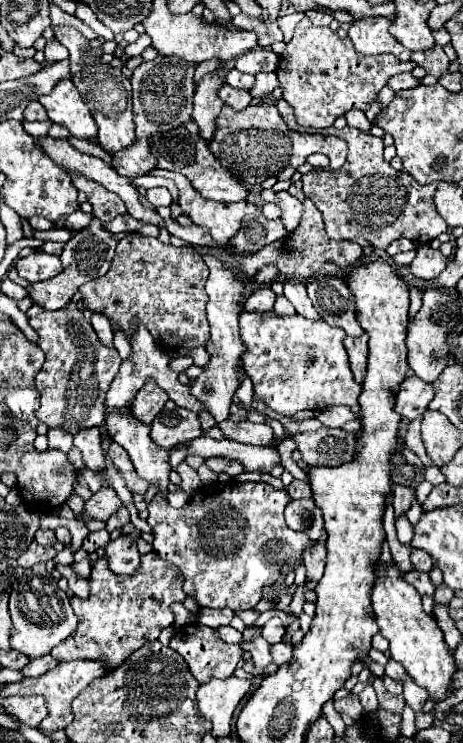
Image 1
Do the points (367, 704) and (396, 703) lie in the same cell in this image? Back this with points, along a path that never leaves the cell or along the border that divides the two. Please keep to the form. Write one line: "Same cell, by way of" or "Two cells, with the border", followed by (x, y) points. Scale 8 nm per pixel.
Two cells, with the border (372, 684), (374, 690), (377, 692), (379, 707)

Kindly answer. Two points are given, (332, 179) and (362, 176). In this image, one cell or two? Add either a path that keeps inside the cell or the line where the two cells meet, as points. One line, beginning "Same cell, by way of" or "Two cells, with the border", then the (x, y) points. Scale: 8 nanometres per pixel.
Same cell, by way of (336, 188), (363, 186)

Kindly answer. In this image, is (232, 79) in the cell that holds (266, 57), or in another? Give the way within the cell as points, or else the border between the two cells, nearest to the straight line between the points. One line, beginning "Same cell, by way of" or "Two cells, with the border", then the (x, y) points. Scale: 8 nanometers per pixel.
Two cells, with the border (234, 68), (243, 73), (255, 75)

